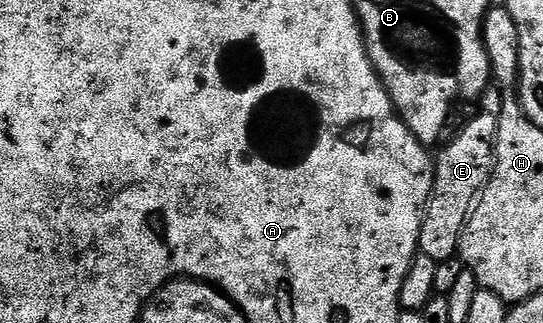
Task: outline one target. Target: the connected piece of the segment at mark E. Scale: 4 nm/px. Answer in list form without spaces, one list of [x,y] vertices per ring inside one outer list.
[[[489,87],[478,101],[480,113],[470,117],[465,122],[464,129],[441,150],[440,157],[435,157],[432,193],[424,211],[419,251],[425,252],[438,262],[451,260],[457,255],[464,225],[472,215],[478,197],[488,184],[493,168],[496,167],[496,131],[505,101],[505,97],[500,96],[499,91],[501,92],[499,87]]]

